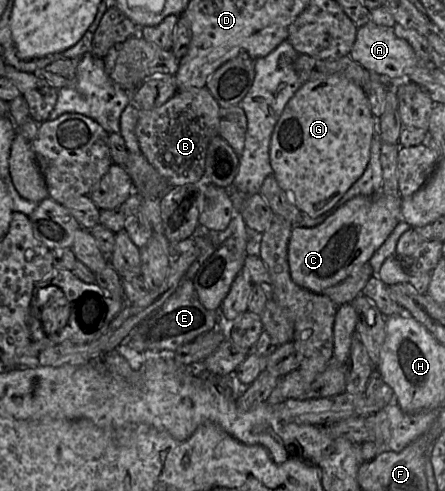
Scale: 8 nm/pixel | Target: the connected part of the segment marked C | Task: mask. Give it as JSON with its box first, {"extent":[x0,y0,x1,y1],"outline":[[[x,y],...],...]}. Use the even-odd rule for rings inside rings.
{"extent":[288,192,402,293],"outline":[[[381,192],[374,196],[358,195],[348,200],[324,222],[315,227],[294,226],[288,242],[288,264],[293,282],[313,293],[322,293],[326,288],[347,278],[357,267],[370,260],[374,252],[402,220],[402,199],[401,196],[386,196]]]}

